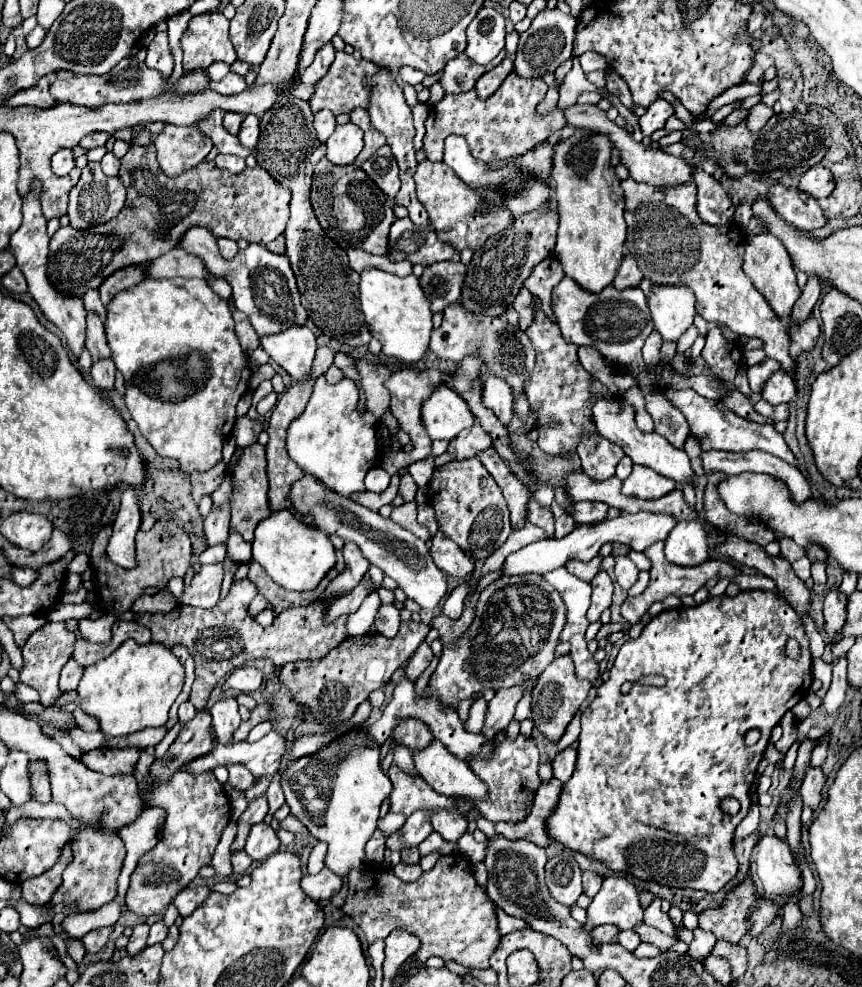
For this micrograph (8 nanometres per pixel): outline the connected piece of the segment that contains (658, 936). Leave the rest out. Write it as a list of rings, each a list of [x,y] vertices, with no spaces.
[[[644,923],[634,928],[641,938],[641,942],[653,944],[661,950],[667,950],[679,940],[671,935],[661,933],[659,930],[645,925]]]

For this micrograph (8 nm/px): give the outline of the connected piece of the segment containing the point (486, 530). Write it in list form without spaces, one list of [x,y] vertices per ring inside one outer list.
[[[477,458],[437,466],[427,486],[427,504],[431,504],[435,510],[439,530],[459,548],[463,548],[463,552],[467,552],[475,562],[489,558],[511,534],[509,510],[503,494]]]

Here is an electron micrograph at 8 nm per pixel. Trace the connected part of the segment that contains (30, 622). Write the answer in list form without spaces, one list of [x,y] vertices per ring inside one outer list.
[[[7,616],[7,620],[3,620],[3,622],[5,622],[7,628],[13,632],[15,644],[21,648],[21,646],[25,644],[29,632],[41,628],[41,626],[47,622],[47,618],[45,618],[45,616],[19,616],[19,618],[9,618],[9,616]]]

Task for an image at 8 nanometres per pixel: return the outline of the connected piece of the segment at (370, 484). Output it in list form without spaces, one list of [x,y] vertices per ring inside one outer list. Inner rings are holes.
[[[379,466],[379,468],[371,468],[365,476],[365,488],[369,492],[383,492],[389,486],[391,476]]]

